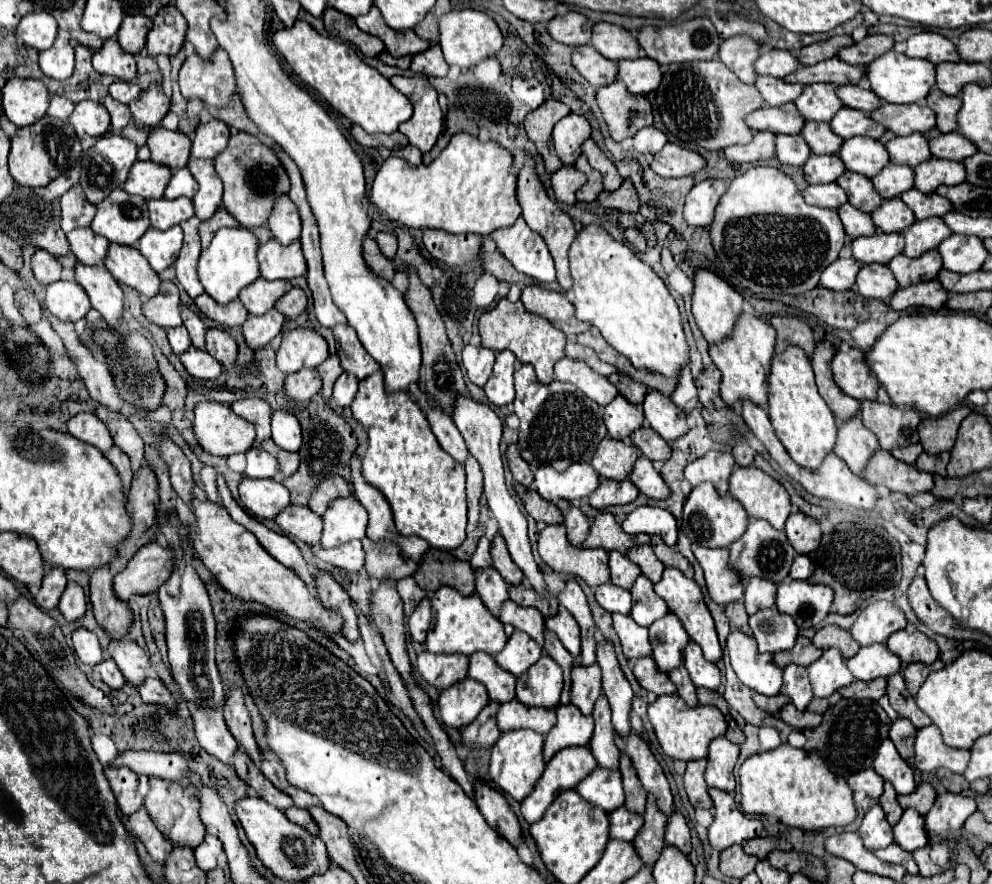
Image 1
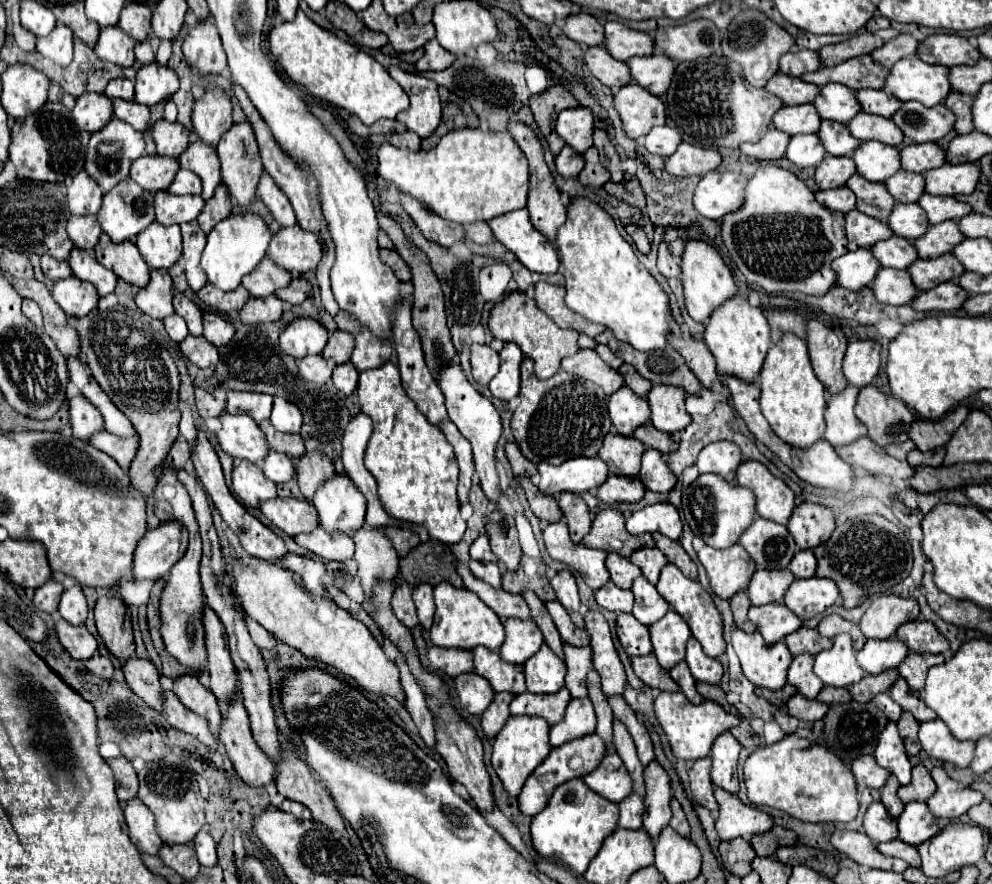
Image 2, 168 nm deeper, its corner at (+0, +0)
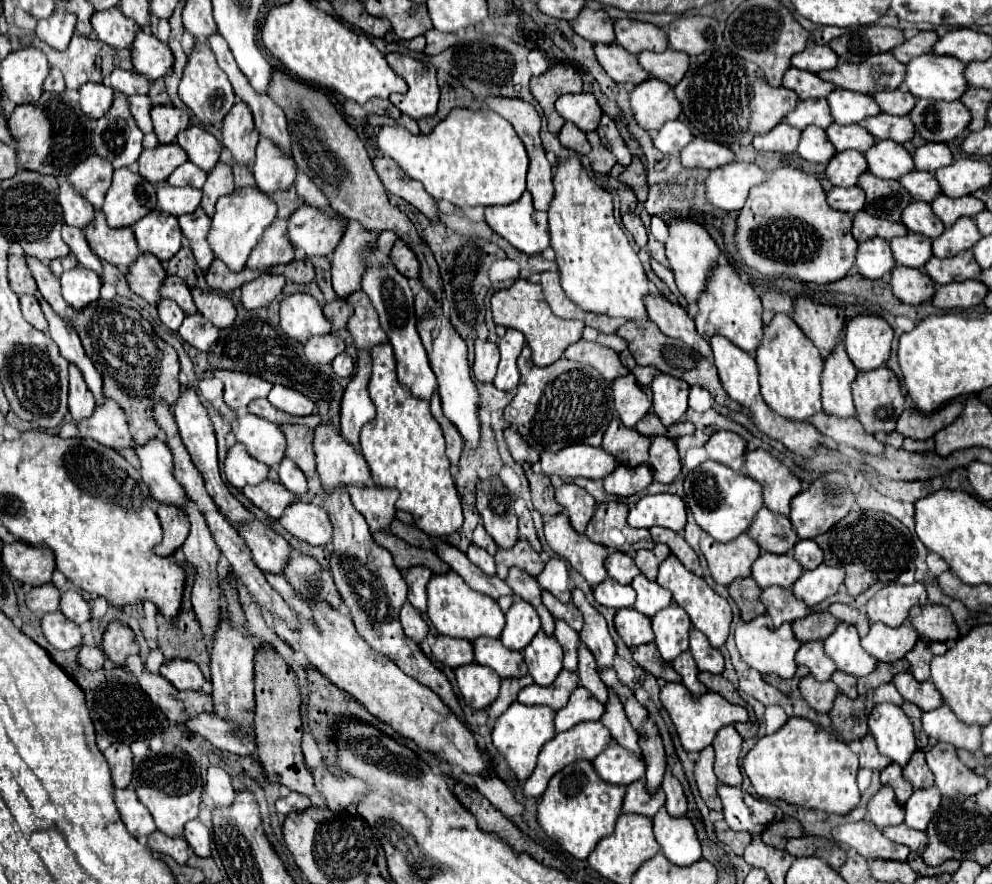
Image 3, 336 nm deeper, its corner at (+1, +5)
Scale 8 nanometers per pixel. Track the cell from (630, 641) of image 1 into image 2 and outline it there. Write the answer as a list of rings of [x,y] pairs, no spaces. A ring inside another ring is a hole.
[[[618,614],[616,634],[618,634],[618,640],[620,640],[624,652],[630,658],[652,652],[648,628],[644,624],[640,624],[632,614]]]

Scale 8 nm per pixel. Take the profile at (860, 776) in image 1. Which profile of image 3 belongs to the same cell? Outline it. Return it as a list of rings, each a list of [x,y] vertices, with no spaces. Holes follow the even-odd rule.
[[[867,733],[867,735],[861,739],[861,743],[863,743],[863,747],[861,747],[861,753],[859,753],[859,761],[861,761],[863,767],[869,767],[869,769],[873,769],[873,771],[881,771],[881,769],[885,769],[887,765],[891,765],[891,759],[879,753],[877,743],[875,743],[875,739],[873,739],[871,733]]]

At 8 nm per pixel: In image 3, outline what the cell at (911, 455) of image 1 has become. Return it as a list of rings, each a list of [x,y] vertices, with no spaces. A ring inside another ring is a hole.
[[[895,431],[895,433],[887,433],[887,435],[885,435],[885,433],[877,433],[875,437],[877,437],[881,443],[893,445],[893,447],[897,447],[897,449],[901,447],[901,443],[903,443],[903,439],[905,439],[905,437],[903,437],[901,433],[897,433],[897,431]]]

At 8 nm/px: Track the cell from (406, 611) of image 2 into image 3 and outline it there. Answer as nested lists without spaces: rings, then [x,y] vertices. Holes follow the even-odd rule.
[[[405,603],[403,609],[401,609],[401,625],[405,629],[405,635],[415,641],[417,645],[421,645],[421,641],[427,637],[429,633],[429,627],[427,623],[423,621],[421,613],[411,605],[411,603]]]

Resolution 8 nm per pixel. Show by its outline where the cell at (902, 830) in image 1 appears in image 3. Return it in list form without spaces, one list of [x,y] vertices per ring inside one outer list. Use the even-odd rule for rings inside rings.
[[[931,787],[931,789],[915,789],[913,795],[909,797],[909,801],[905,803],[905,823],[913,829],[925,831],[931,815],[935,813],[935,809],[939,807],[941,801],[941,793],[939,789]]]

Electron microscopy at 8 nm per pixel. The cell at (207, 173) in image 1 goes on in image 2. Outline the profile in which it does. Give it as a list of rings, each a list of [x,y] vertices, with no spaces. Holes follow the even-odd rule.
[[[200,140],[190,142],[188,150],[178,158],[180,166],[186,170],[192,170],[202,180],[202,198],[210,200],[214,196],[216,186],[222,182],[220,178],[220,162],[216,158],[214,146],[204,146]]]

